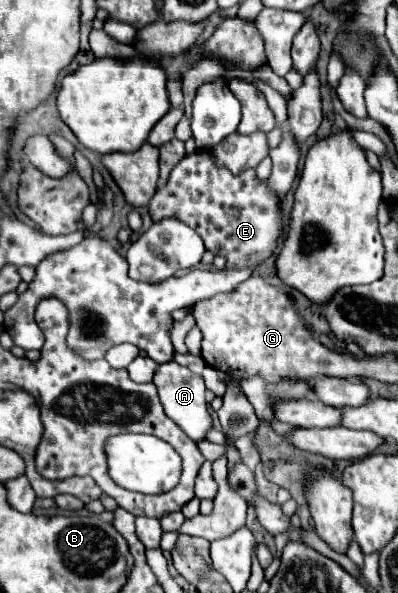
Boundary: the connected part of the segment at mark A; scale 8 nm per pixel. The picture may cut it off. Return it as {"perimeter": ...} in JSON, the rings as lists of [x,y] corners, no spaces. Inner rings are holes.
{"perimeter":[[[165,362],[159,364],[153,376],[153,384],[157,386],[161,404],[165,408],[165,414],[191,438],[191,440],[205,440],[207,430],[211,428],[211,414],[207,410],[205,402],[205,384],[203,378],[195,372],[191,372],[185,366],[179,366],[177,362]]]}

